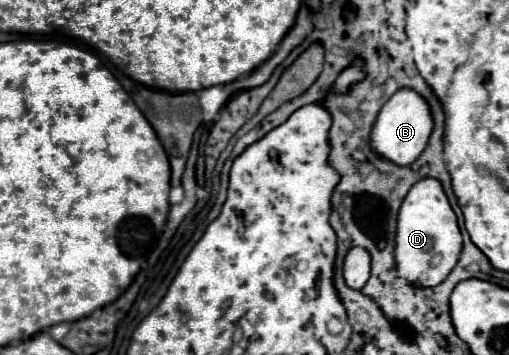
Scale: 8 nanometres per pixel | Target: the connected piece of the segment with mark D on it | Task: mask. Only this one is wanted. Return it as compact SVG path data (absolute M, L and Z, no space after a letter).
M433 178L419 180L409 190L399 208L395 254L393 254L397 276L419 288L437 286L449 276L449 272L457 264L461 246L463 240L457 226L457 216L451 210L441 184L437 184L437 180Z

